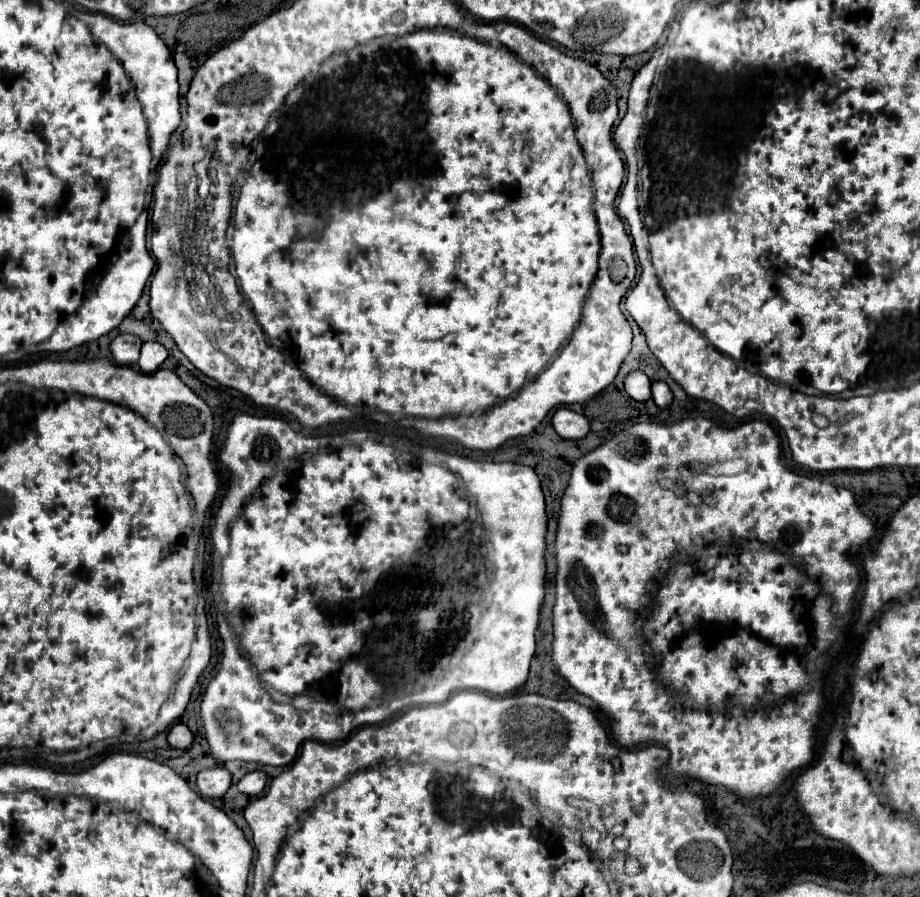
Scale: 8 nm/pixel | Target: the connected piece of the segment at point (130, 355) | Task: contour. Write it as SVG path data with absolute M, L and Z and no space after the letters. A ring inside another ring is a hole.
M126 333L126 335L118 335L118 337L110 343L110 351L112 351L112 355L114 355L114 359L116 359L118 363L126 365L126 363L134 363L134 361L138 359L138 355L140 355L140 345L142 345L140 337Z

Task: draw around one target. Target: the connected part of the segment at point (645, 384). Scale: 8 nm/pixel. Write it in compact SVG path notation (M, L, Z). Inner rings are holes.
M632 371L626 377L626 393L634 401L648 401L650 399L650 379L642 371Z

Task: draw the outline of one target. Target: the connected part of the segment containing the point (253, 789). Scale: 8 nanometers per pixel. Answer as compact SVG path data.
M250 771L246 773L240 781L238 781L238 789L244 793L244 795L250 795L250 797L256 797L258 793L262 793L266 785L266 773L264 771Z

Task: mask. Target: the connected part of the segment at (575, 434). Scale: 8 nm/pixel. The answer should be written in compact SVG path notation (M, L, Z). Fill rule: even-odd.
M566 407L558 409L552 417L552 425L562 439L582 439L590 433L590 423L584 415L574 413Z

